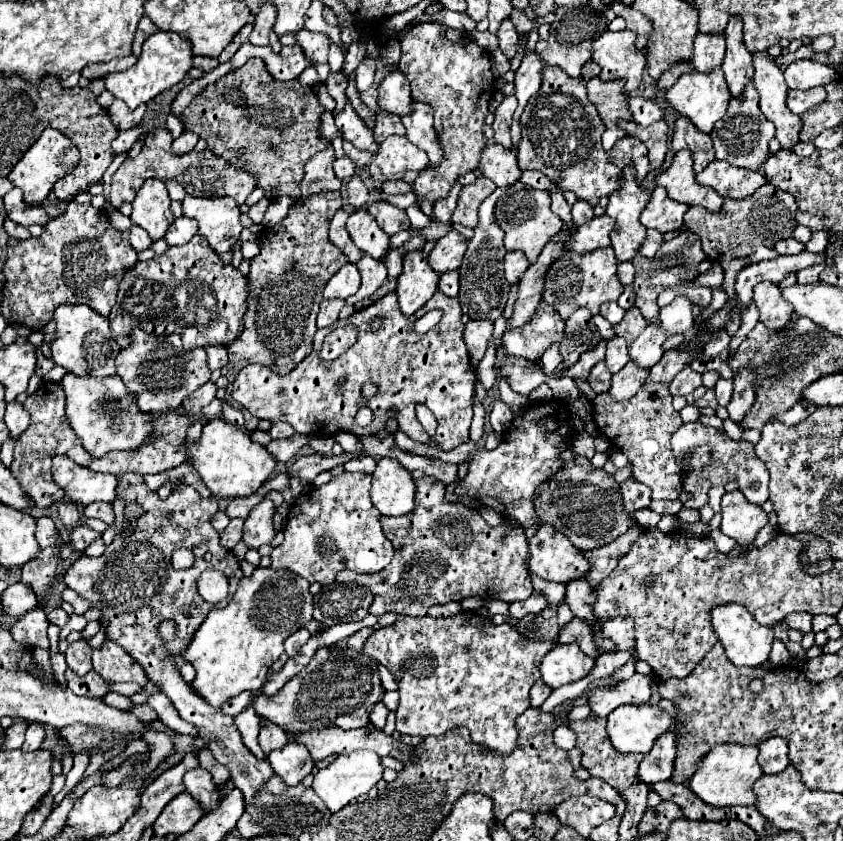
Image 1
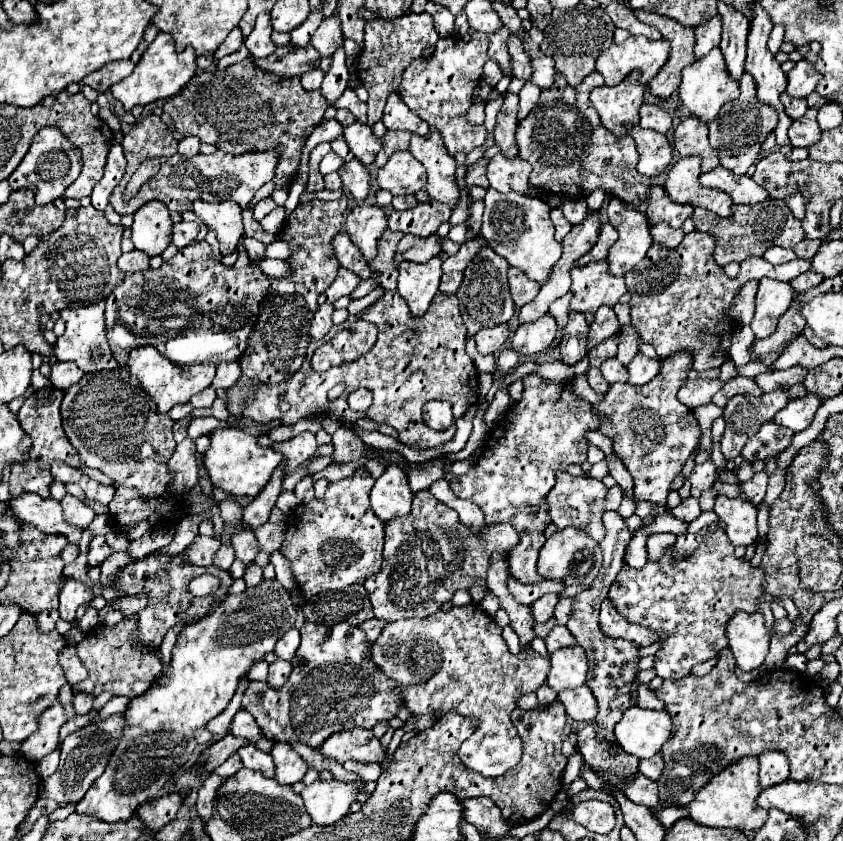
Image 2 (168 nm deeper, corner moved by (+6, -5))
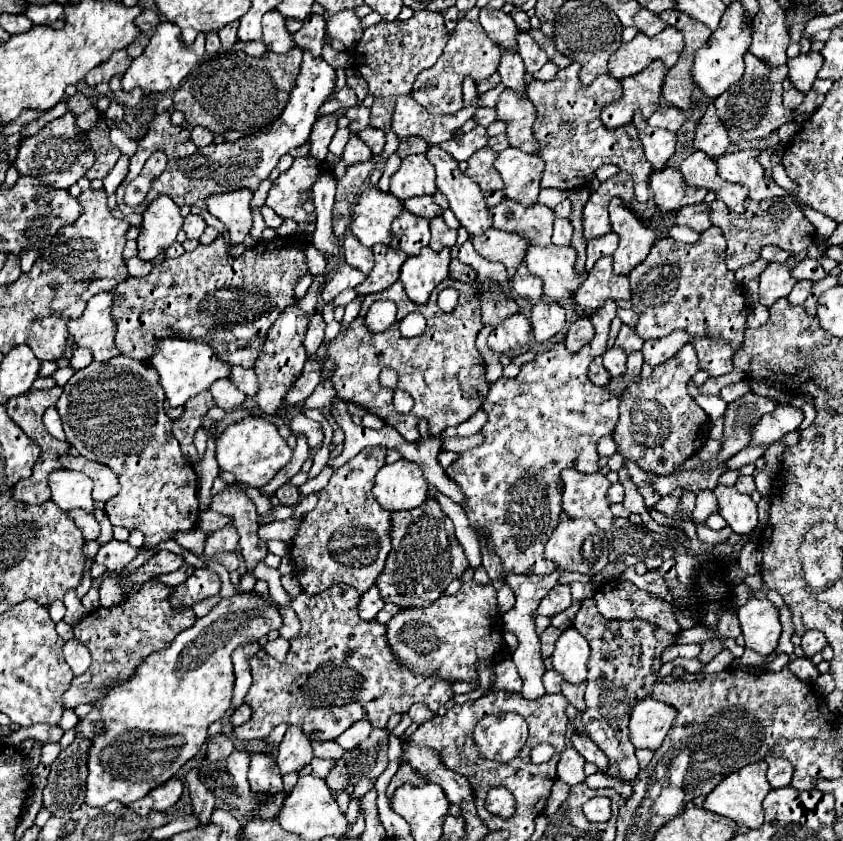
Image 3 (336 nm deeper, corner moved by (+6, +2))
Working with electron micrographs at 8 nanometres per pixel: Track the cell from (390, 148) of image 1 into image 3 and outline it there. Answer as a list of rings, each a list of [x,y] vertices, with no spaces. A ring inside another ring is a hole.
[[[426,155],[404,157],[400,169],[390,179],[390,193],[400,201],[420,195],[434,195],[436,191],[434,165],[426,159]]]

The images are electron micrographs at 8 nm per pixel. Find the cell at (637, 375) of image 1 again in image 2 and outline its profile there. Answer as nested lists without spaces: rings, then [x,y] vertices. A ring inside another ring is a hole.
[[[636,354],[628,366],[628,384],[642,386],[650,382],[658,374],[658,370],[660,370],[660,360],[646,358],[644,354]]]

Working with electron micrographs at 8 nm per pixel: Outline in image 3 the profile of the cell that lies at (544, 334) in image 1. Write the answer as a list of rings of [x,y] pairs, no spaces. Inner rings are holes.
[[[540,301],[540,305],[532,305],[530,321],[532,321],[534,339],[546,341],[554,337],[558,331],[562,331],[566,323],[566,313],[564,313],[564,307],[560,307],[558,303]]]

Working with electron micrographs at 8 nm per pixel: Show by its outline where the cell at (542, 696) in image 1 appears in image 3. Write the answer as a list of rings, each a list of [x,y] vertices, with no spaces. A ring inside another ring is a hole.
[[[554,669],[546,671],[544,673],[544,687],[546,687],[546,693],[560,693],[560,683],[562,683],[562,675]]]

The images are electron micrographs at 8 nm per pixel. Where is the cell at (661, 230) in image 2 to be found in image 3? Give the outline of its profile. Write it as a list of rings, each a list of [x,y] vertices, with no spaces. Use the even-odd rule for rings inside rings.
[[[698,203],[698,205],[688,205],[688,207],[680,209],[678,217],[676,217],[676,223],[692,227],[692,229],[696,229],[700,233],[706,231],[708,227],[712,227],[710,205],[708,203]]]

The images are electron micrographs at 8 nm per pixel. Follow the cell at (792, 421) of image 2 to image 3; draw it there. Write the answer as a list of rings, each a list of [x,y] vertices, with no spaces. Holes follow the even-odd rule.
[[[778,405],[770,415],[764,415],[756,425],[750,427],[750,447],[764,447],[764,445],[772,445],[776,441],[782,439],[782,435],[786,435],[788,431],[798,429],[798,425],[802,423],[802,409],[794,409],[792,405]]]

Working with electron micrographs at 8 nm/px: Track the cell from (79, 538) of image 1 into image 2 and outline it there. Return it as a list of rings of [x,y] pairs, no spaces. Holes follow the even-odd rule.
[[[94,536],[94,538],[90,540],[88,554],[86,554],[90,566],[100,566],[100,564],[104,562],[104,558],[108,558],[110,554],[112,554],[112,550],[110,550],[110,546],[106,544],[104,536]]]

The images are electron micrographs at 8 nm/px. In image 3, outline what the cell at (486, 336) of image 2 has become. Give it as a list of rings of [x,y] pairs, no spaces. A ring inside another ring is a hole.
[[[516,313],[514,317],[508,317],[492,331],[492,335],[488,337],[488,345],[492,347],[492,351],[498,353],[516,351],[530,341],[530,333],[532,333],[532,325],[528,317]]]

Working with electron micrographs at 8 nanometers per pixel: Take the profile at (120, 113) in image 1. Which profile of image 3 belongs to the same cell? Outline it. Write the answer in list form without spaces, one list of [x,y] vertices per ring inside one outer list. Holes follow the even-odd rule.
[[[112,77],[110,79],[110,89],[112,89],[112,97],[122,105],[122,107],[138,107],[144,101],[144,93],[140,89],[132,89],[132,91],[124,91],[120,85],[122,77]]]

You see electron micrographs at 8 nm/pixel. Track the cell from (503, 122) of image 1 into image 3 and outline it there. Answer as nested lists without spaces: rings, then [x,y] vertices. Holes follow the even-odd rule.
[[[504,89],[496,103],[496,113],[500,121],[508,123],[508,141],[512,147],[518,147],[526,153],[540,151],[540,143],[532,133],[532,125],[536,121],[536,107],[526,97]]]

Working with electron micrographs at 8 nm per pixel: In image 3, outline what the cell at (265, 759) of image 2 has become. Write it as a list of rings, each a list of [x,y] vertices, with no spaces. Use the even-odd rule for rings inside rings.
[[[252,755],[250,761],[250,771],[248,771],[248,781],[254,793],[264,793],[264,795],[276,795],[284,791],[282,775],[276,769],[274,755]]]

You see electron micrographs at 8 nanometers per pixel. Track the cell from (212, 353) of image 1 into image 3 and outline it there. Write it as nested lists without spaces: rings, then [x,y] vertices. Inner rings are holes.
[[[232,367],[232,377],[234,385],[246,393],[248,397],[254,397],[258,393],[258,379],[256,373],[252,369],[240,369],[240,367]]]

